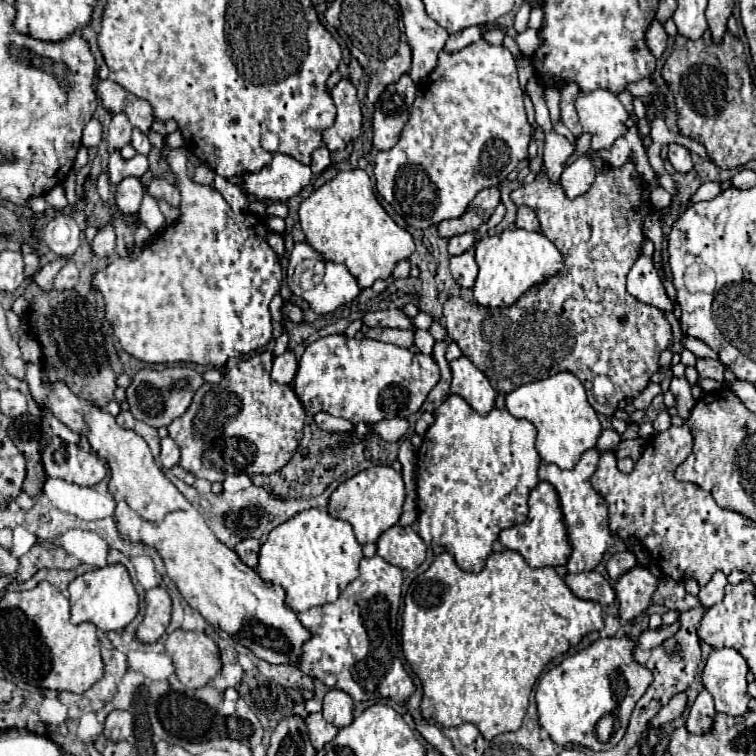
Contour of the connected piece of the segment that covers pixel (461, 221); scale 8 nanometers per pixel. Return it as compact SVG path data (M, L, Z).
M496 186L480 190L460 218L442 220L438 224L438 236L452 238L452 236L458 236L458 234L474 232L480 224L488 222L488 218L492 216L492 212L498 204L500 204L500 192L498 192Z

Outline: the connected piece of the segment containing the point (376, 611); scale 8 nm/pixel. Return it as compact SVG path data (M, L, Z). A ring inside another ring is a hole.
M378 554L374 558L362 558L360 576L342 590L336 602L298 614L298 620L312 634L302 644L298 668L328 688L350 694L354 702L390 698L406 704L416 688L398 656L396 612L392 606L400 606L400 588L402 570L398 566L388 564Z

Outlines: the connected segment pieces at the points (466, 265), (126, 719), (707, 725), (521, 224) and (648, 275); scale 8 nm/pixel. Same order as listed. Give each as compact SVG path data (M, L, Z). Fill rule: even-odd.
M466 250L464 254L450 256L450 272L452 272L454 280L460 286L470 288L474 284L476 274L478 274L478 266L476 266L476 260L474 260L474 252L472 250Z
M112 710L106 716L106 722L104 722L104 736L108 740L120 742L120 740L126 740L132 734L132 728L134 728L134 718L132 718L130 712Z
M708 690L700 692L694 706L690 708L688 720L686 720L686 730L690 734L706 734L710 732L712 724L716 718L716 710L714 710L714 702Z
M520 206L516 212L516 228L524 228L524 230L540 230L540 222L534 214L534 210L530 210L528 206Z
M640 254L640 258L630 268L626 288L634 298L638 298L644 304L652 304L664 312L670 312L674 308L670 296L664 290L662 280L652 264L652 258L648 258L644 254Z

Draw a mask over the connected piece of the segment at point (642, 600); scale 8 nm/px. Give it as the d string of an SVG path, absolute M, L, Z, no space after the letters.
M638 566L620 576L614 584L614 592L620 604L620 618L632 622L634 618L642 616L652 602L656 586L658 578L652 576L644 566Z

